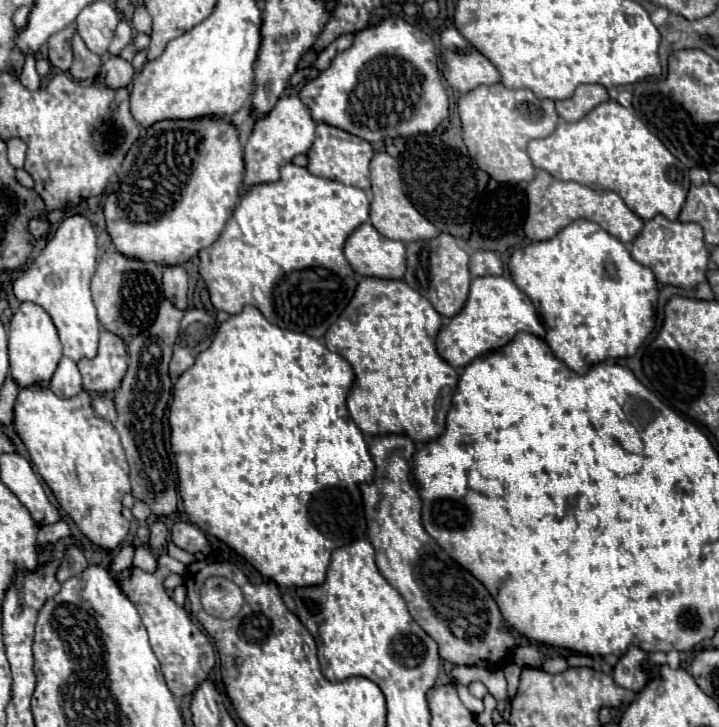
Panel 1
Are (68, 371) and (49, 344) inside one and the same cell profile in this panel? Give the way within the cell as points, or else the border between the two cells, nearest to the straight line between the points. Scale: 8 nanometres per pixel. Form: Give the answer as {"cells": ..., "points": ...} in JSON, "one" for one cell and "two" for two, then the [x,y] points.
{"cells":"two","points":[[49,389],[52,376],[54,375],[54,372],[56,371],[56,368],[58,367],[58,364],[60,363],[60,360],[63,358],[63,356]]}

